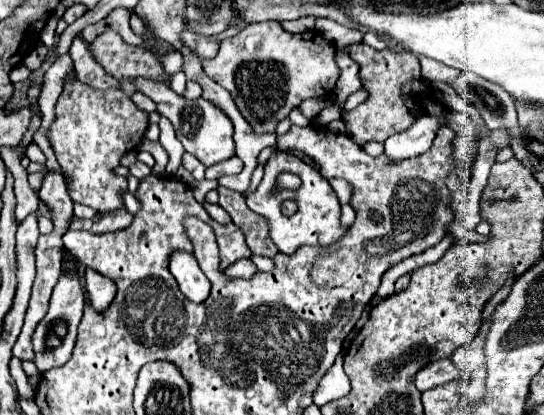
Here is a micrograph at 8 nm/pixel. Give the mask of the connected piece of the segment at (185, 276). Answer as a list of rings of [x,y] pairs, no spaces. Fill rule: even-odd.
[[[174,250],[170,258],[170,272],[178,280],[180,290],[192,302],[204,302],[210,294],[210,280],[200,270],[196,258],[184,250]]]

